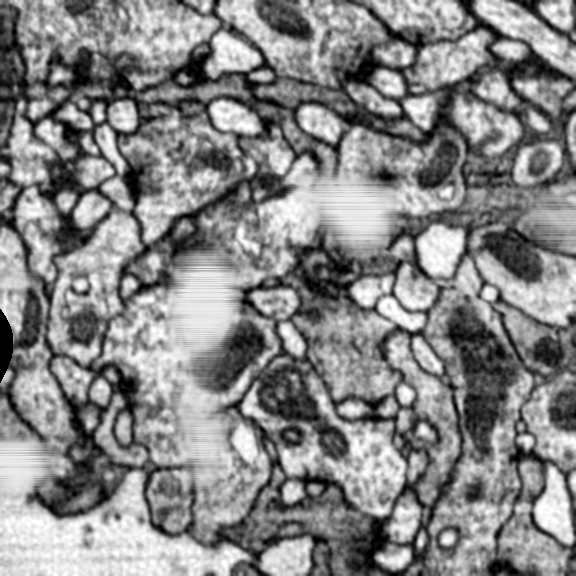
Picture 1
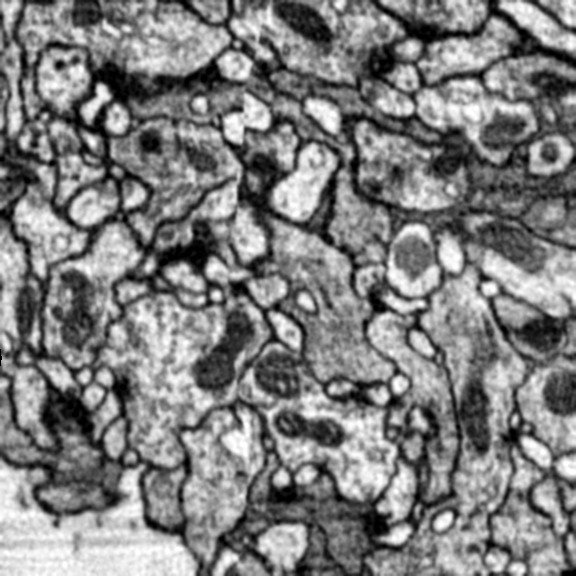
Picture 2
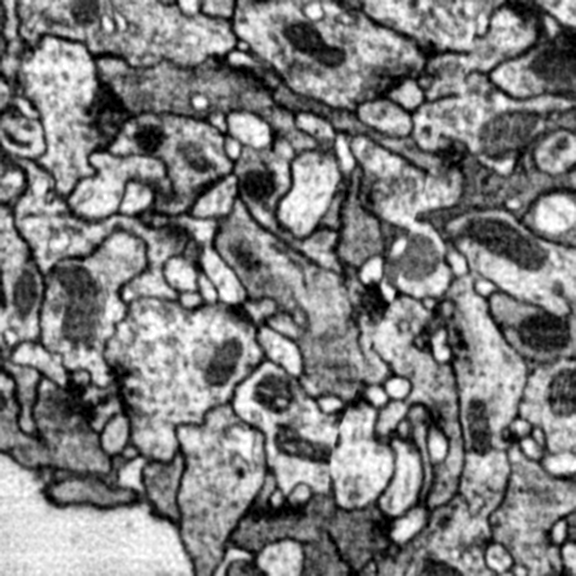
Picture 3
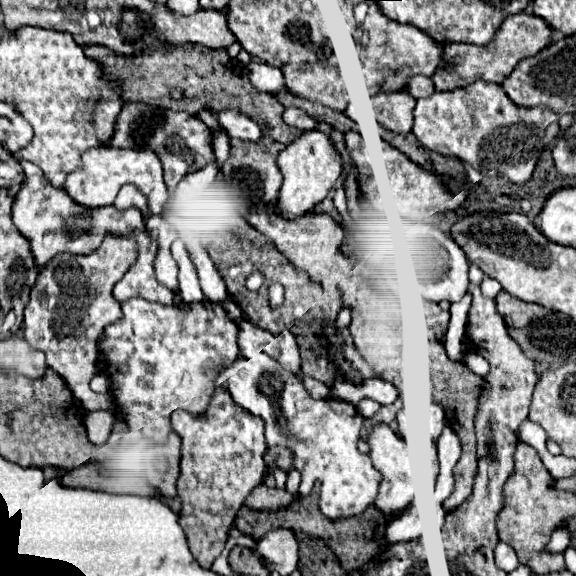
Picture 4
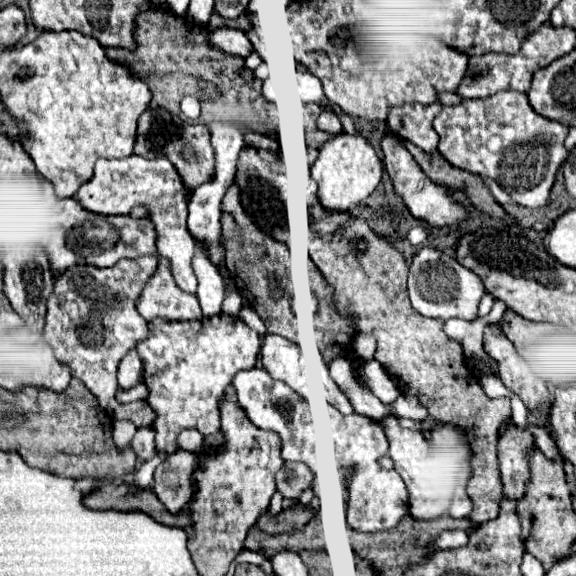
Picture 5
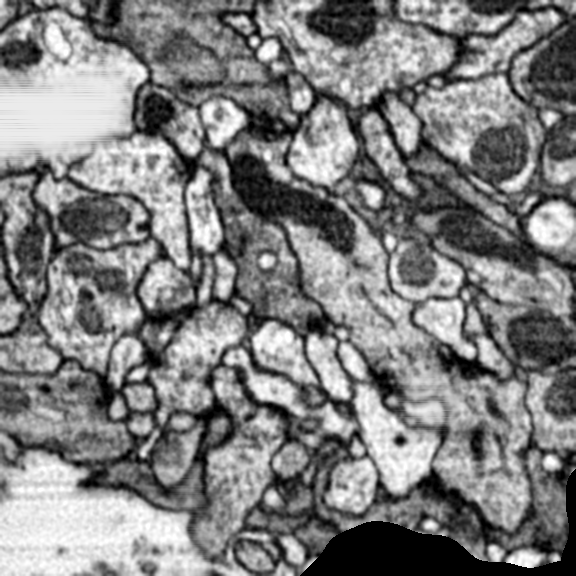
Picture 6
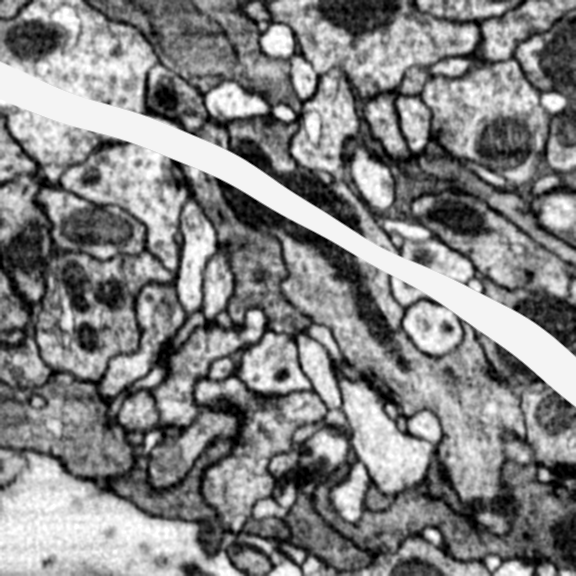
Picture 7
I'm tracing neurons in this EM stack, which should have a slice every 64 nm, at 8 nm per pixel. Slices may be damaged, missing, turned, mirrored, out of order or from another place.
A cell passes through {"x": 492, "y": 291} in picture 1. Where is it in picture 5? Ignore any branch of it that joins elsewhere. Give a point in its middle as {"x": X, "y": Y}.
{"x": 470, "y": 334}

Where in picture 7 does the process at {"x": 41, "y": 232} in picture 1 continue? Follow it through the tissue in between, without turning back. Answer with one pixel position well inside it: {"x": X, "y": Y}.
{"x": 103, "y": 232}

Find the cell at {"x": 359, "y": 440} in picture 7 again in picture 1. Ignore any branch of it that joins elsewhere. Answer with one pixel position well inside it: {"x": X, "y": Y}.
{"x": 402, "y": 527}

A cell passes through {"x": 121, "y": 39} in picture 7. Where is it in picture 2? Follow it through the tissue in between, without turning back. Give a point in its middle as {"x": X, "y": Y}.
{"x": 64, "y": 80}

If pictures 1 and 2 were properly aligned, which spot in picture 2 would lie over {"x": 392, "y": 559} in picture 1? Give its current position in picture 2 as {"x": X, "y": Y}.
{"x": 386, "y": 544}

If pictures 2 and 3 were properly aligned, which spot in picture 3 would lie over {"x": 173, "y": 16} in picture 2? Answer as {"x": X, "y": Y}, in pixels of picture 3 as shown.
{"x": 172, "y": 15}

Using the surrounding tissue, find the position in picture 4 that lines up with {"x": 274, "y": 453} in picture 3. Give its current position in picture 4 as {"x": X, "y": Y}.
{"x": 270, "y": 442}

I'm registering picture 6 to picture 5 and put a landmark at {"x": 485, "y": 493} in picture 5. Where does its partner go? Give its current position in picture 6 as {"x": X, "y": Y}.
{"x": 452, "y": 480}

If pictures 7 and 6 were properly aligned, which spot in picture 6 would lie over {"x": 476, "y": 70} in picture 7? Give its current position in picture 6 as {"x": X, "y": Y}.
{"x": 469, "y": 83}

